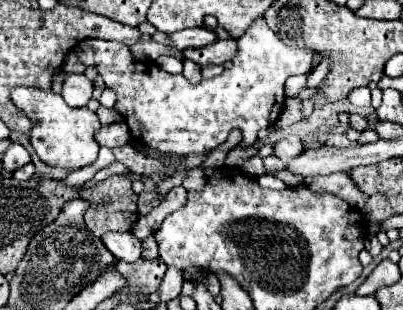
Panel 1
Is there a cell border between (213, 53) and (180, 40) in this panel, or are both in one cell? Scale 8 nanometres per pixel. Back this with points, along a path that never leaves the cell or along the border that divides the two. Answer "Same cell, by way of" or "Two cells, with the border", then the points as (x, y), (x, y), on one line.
Two cells, with the border (182, 52), (184, 50), (187, 50), (188, 48), (203, 48), (204, 46), (208, 46), (208, 44), (216, 43), (217, 39)

